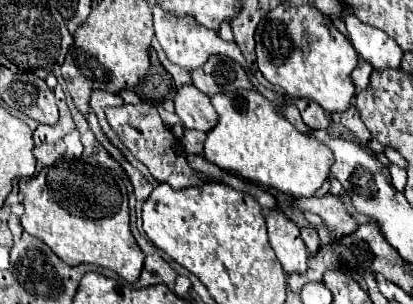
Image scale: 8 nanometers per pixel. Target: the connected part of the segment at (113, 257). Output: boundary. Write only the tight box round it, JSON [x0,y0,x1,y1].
[19,158,145,282]

